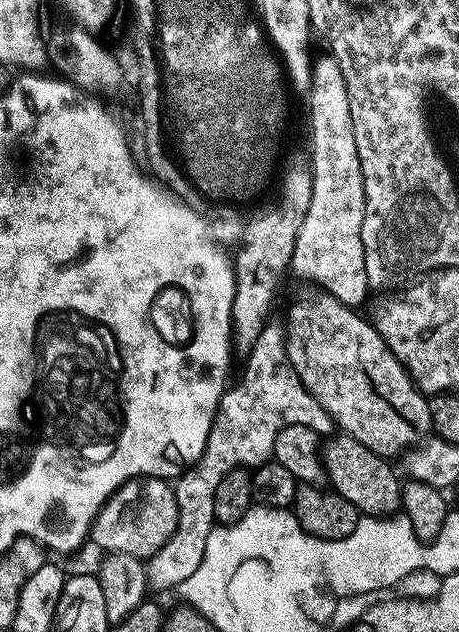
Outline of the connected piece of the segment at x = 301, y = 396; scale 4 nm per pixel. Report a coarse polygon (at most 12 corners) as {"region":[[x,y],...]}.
{"region":[[269,320],[202,456],[175,479],[178,528],[147,559],[178,588],[202,564],[214,492],[274,455],[290,424],[333,433]]}

